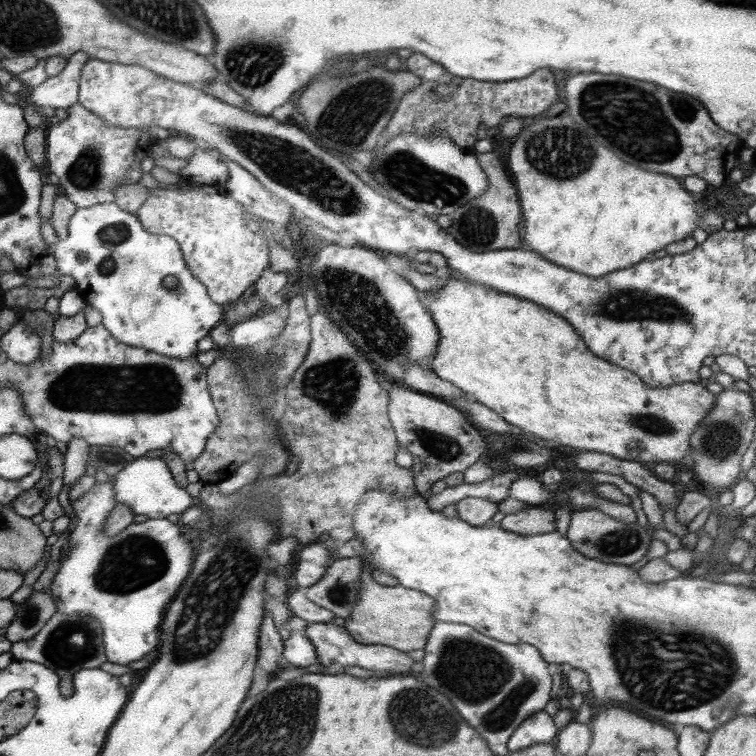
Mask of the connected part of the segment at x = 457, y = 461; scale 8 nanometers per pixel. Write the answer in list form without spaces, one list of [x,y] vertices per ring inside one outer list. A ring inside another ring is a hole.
[[[394,386],[387,393],[388,416],[398,444],[405,446],[413,457],[409,469],[413,472],[416,492],[428,492],[437,480],[445,479],[453,472],[463,472],[484,455],[485,440],[458,408],[406,386]]]

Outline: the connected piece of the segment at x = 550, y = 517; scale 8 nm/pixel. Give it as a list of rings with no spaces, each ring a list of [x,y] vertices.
[[[528,506],[516,514],[507,514],[498,526],[522,536],[554,532],[556,530],[554,513],[555,511]]]

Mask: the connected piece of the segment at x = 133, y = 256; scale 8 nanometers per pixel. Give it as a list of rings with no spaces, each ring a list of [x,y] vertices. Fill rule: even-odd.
[[[112,202],[77,208],[66,240],[58,241],[53,252],[58,274],[74,278],[74,288],[87,305],[98,309],[106,330],[122,344],[175,359],[187,359],[199,352],[198,341],[209,336],[212,328],[223,322],[225,308],[211,300],[206,285],[190,272],[178,242],[170,236],[148,232],[133,213],[122,211]],[[165,276],[175,276],[178,287],[164,287]]]

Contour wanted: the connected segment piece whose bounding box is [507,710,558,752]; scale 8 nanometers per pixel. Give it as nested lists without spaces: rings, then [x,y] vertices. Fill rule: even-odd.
[[[542,710],[526,718],[516,728],[508,739],[508,750],[516,752],[536,743],[550,743],[556,734],[558,734],[558,728],[554,725],[553,718]]]

